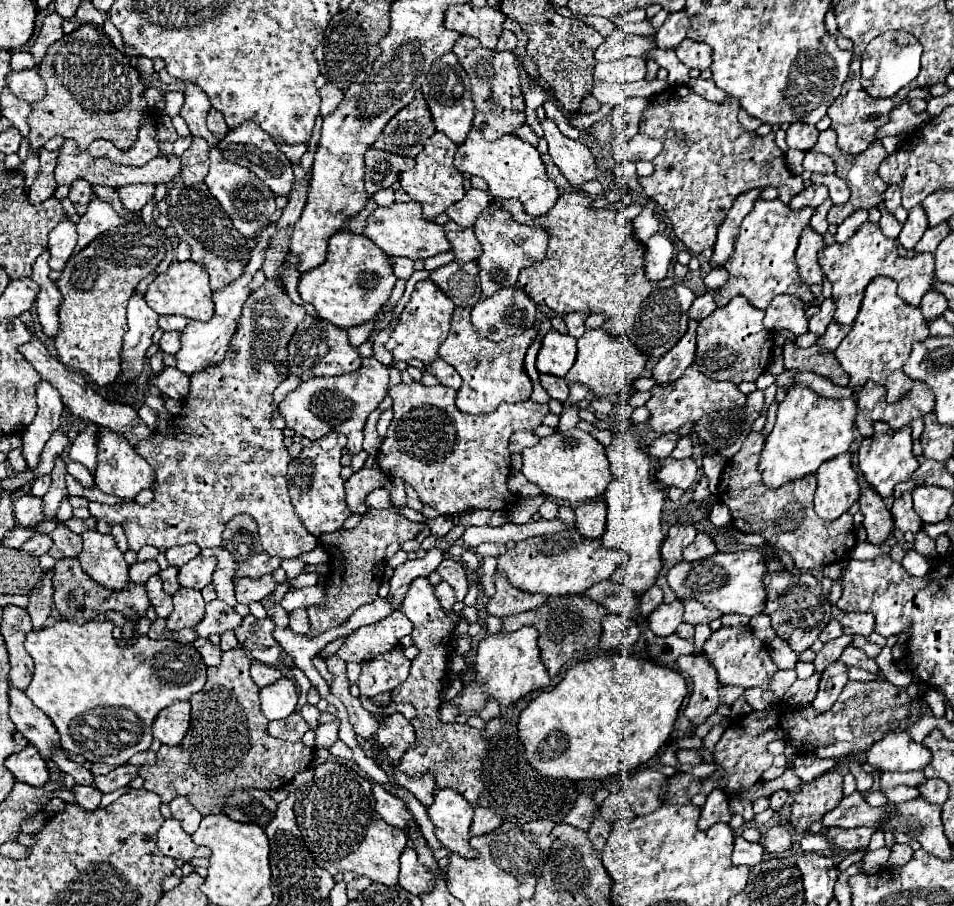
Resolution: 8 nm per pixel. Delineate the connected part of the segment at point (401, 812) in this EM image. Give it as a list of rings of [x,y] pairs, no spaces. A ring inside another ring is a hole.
[[[373,782],[373,796],[377,800],[377,812],[381,814],[381,818],[391,824],[391,826],[399,826],[405,830],[405,826],[413,820],[409,810],[405,808],[405,802],[399,800],[397,796],[389,794],[379,782]]]

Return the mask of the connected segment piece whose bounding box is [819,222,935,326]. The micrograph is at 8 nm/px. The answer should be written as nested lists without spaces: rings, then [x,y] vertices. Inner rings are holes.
[[[865,222],[853,238],[849,238],[843,244],[831,244],[825,246],[819,252],[819,266],[823,268],[823,274],[827,280],[833,284],[833,302],[835,302],[835,314],[833,320],[839,324],[853,324],[857,318],[859,306],[861,306],[861,296],[865,292],[865,286],[877,278],[877,276],[887,276],[897,282],[897,294],[913,304],[919,306],[923,294],[931,288],[935,280],[935,260],[933,254],[915,254],[913,258],[899,256],[895,240],[883,236],[879,224]]]

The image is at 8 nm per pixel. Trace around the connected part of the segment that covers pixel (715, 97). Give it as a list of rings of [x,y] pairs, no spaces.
[[[695,78],[695,80],[691,80],[689,82],[689,88],[695,92],[695,94],[699,94],[699,96],[703,96],[705,100],[709,100],[709,102],[721,102],[721,100],[725,100],[725,92],[721,90],[721,88],[717,88],[715,84],[713,84],[713,80],[701,80],[701,78]]]

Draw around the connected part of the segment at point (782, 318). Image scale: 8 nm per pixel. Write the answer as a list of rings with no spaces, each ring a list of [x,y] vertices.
[[[789,294],[775,296],[765,310],[763,324],[771,332],[789,330],[793,334],[805,334],[807,332],[805,304],[797,300],[797,296],[789,296]]]

